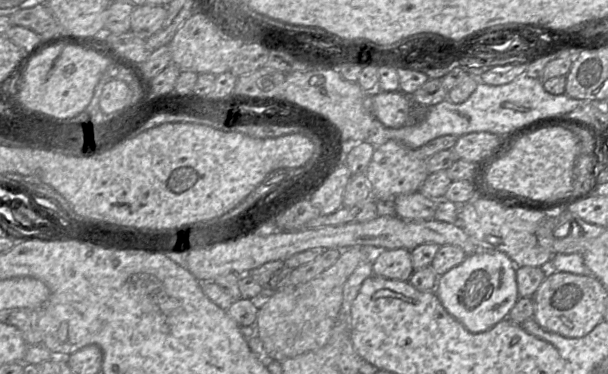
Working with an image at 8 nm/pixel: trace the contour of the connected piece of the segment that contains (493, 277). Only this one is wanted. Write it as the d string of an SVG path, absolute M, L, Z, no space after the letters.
M482 251L438 277L435 294L446 311L472 333L489 330L508 317L519 298L516 266L503 252Z

